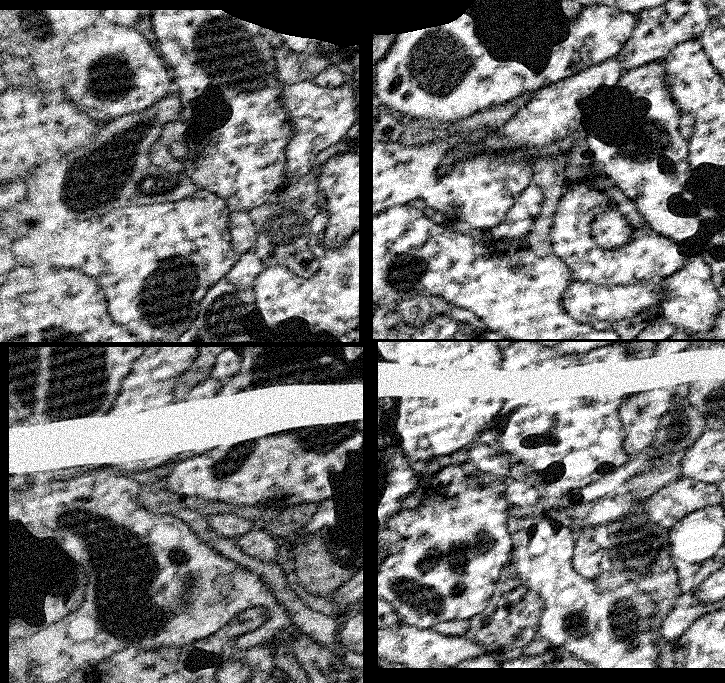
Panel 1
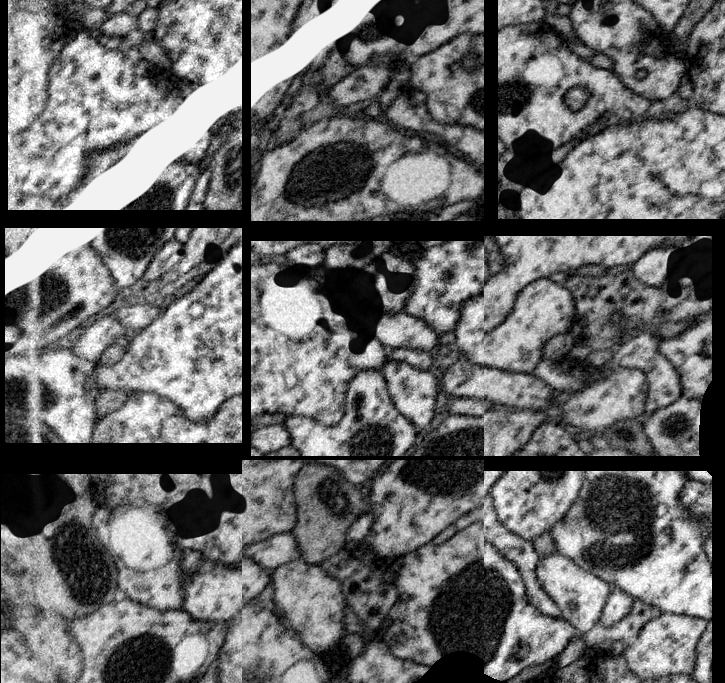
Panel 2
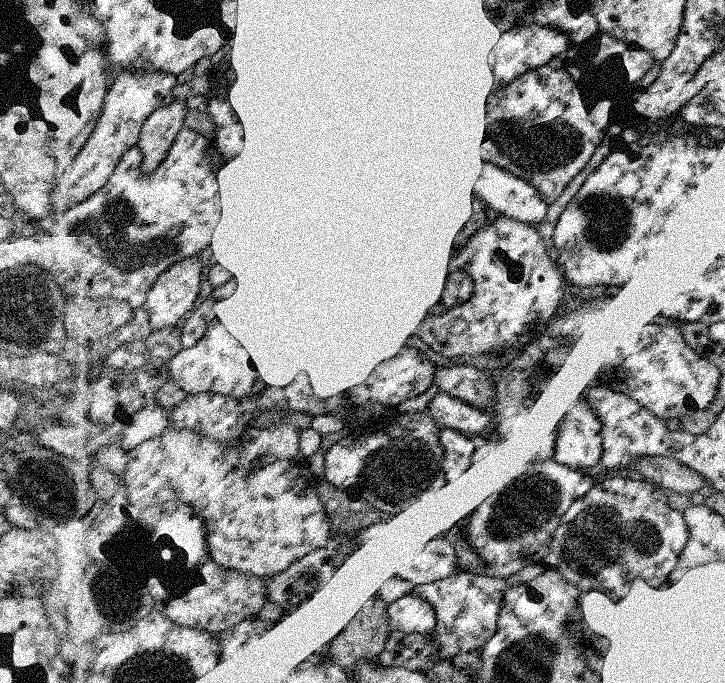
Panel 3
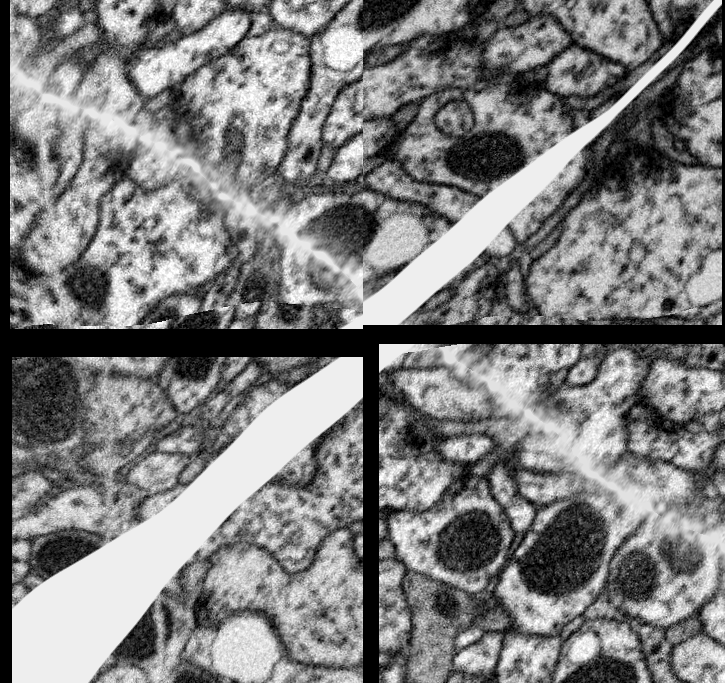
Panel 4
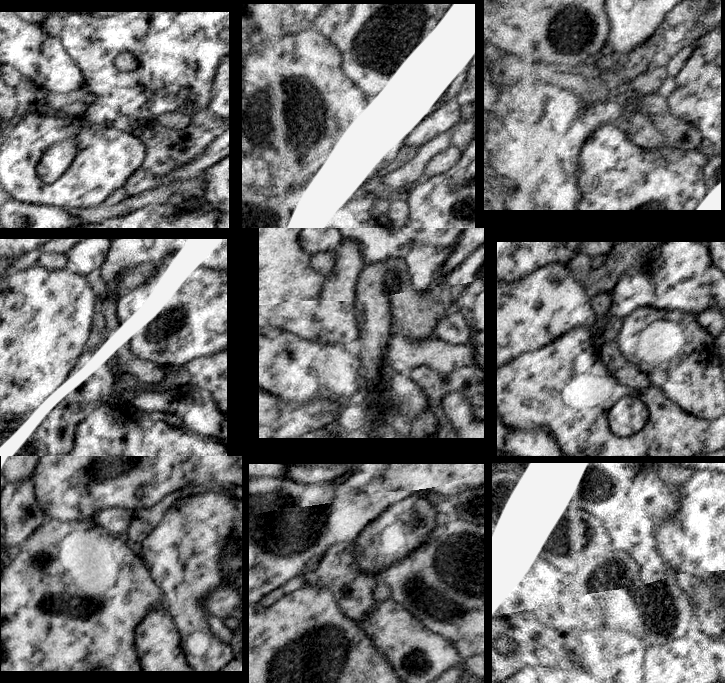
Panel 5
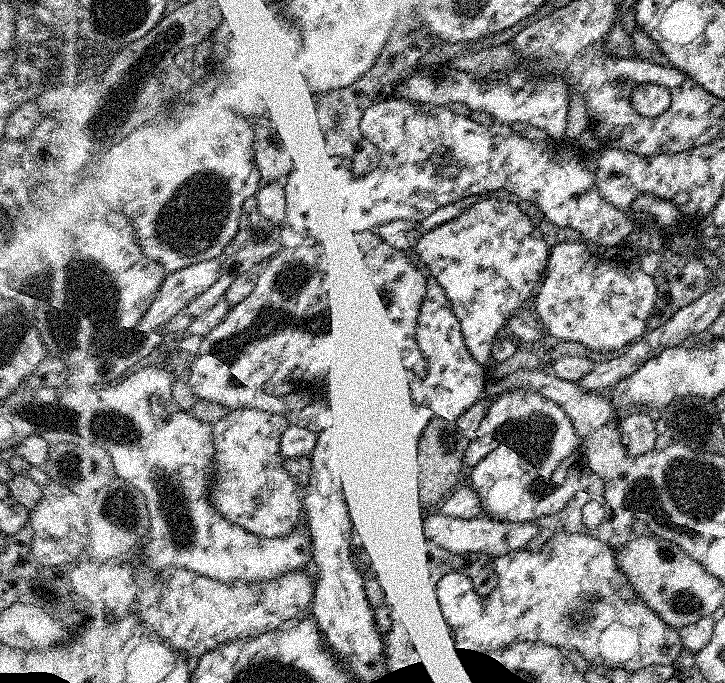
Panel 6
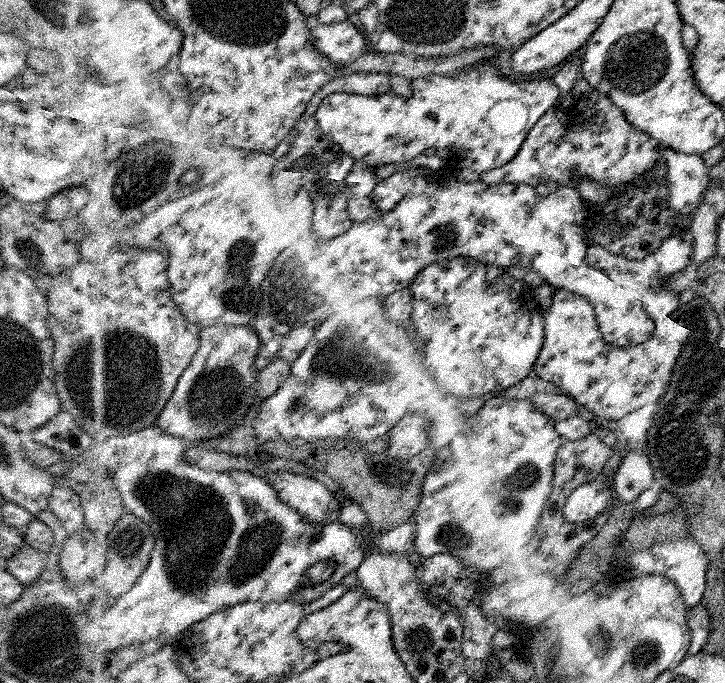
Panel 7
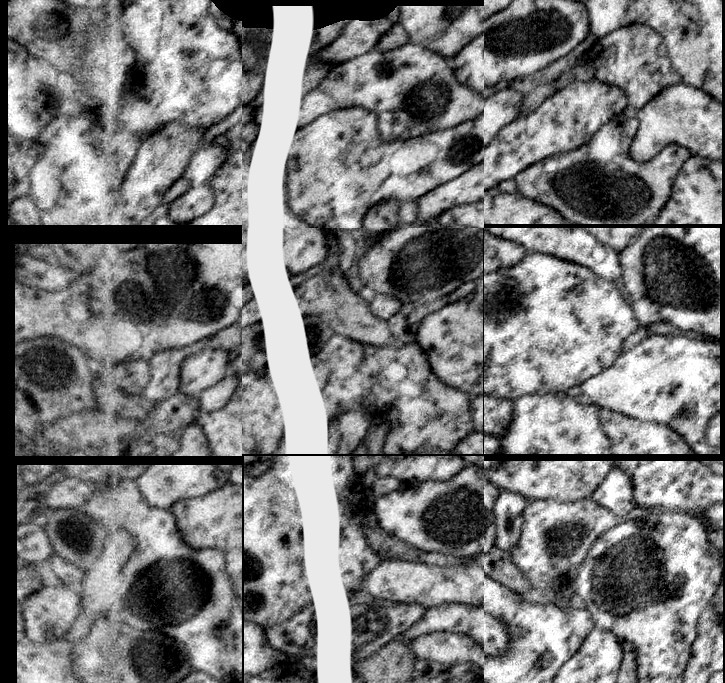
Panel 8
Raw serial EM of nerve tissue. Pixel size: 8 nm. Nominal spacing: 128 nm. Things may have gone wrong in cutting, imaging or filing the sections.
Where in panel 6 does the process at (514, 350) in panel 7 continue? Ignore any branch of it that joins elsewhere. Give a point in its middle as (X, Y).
(490, 262)

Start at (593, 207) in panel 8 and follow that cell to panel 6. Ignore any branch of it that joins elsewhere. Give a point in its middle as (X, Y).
(569, 43)

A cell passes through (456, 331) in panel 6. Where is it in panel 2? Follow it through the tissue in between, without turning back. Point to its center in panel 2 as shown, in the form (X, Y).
(368, 443)

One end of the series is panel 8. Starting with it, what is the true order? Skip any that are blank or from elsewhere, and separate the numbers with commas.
8, 3, 4, 2, 5, 6, 1, 7

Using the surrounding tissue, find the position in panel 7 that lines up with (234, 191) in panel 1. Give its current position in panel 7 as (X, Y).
(244, 139)

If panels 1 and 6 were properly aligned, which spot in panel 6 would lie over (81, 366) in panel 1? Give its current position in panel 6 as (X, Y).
(95, 305)

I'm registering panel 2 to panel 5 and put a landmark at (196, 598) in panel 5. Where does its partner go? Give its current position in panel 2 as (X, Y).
(407, 337)

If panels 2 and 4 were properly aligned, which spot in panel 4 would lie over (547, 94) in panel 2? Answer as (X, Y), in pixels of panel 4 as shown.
(527, 149)

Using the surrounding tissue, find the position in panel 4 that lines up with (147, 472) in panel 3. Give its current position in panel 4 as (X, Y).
(214, 586)

